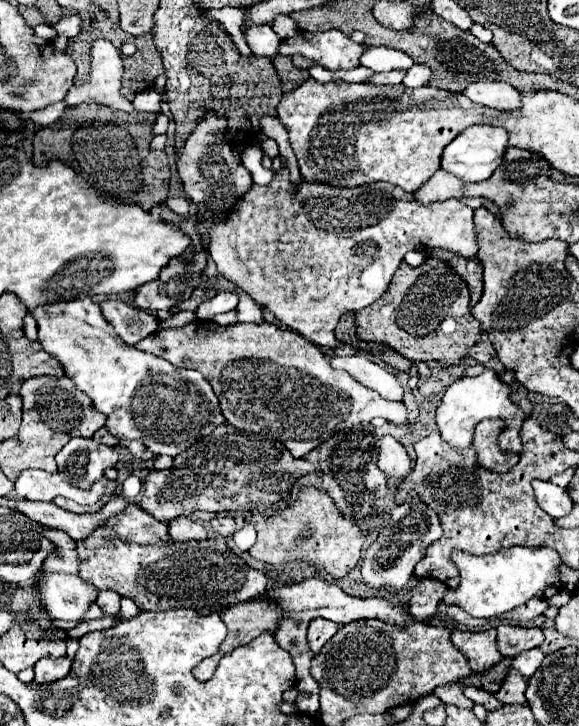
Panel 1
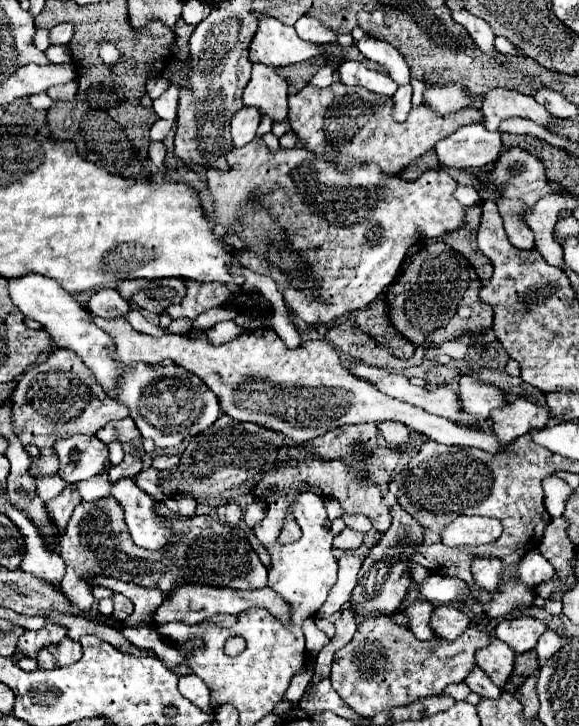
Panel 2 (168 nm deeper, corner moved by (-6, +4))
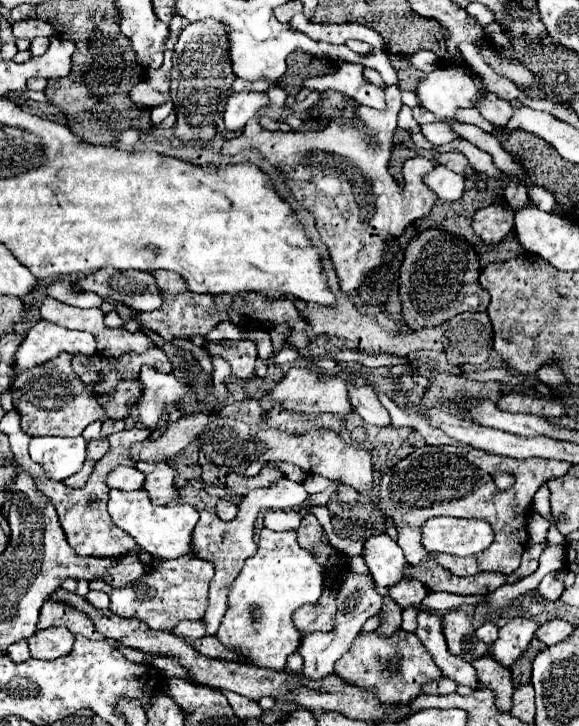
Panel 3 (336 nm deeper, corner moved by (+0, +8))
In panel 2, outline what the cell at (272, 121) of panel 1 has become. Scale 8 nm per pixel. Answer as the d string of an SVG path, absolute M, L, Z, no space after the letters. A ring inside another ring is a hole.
M253 64L251 80L243 94L245 106L255 106L275 124L287 120L287 82L267 64Z

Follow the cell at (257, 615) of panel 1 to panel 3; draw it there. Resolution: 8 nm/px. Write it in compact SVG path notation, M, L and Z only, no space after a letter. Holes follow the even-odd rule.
M183 620L171 632L175 636L179 636L179 638L195 642L195 640L199 640L199 638L205 636L205 624L201 620Z

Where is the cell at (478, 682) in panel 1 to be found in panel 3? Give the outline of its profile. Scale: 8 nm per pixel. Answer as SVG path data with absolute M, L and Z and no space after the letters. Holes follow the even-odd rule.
M537 638L531 640L529 648L523 652L523 656L519 660L515 660L515 664L511 666L511 674L513 674L513 686L519 688L521 684L529 684L531 678L531 662L533 658L541 652L541 644Z

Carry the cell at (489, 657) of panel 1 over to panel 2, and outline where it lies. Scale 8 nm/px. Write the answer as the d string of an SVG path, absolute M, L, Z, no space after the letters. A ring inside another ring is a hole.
M491 636L491 642L485 648L479 648L475 652L475 662L477 666L501 688L505 684L505 680L509 678L511 670L513 670L513 660L515 660L515 652L503 644L499 638Z

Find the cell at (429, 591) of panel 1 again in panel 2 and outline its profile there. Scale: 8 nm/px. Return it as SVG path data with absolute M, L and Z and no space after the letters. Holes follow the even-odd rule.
M437 604L433 608L431 628L439 636L455 640L469 628L469 616L451 604Z

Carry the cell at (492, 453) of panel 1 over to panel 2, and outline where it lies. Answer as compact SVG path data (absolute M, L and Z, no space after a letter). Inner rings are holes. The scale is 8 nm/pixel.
M517 398L513 404L507 404L505 408L493 410L491 416L493 420L493 432L501 446L507 446L509 442L517 440L519 436L527 434L533 428L543 428L547 420L551 418L549 410L531 404L525 398Z

